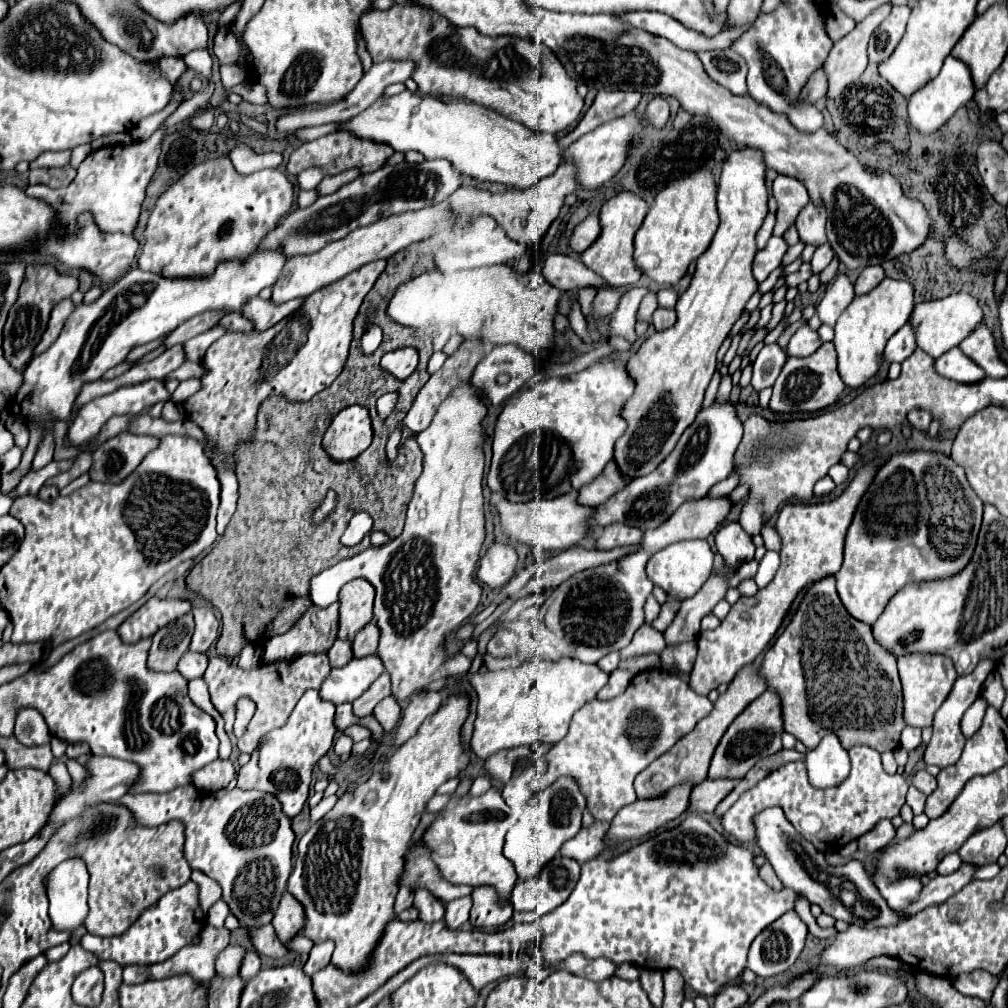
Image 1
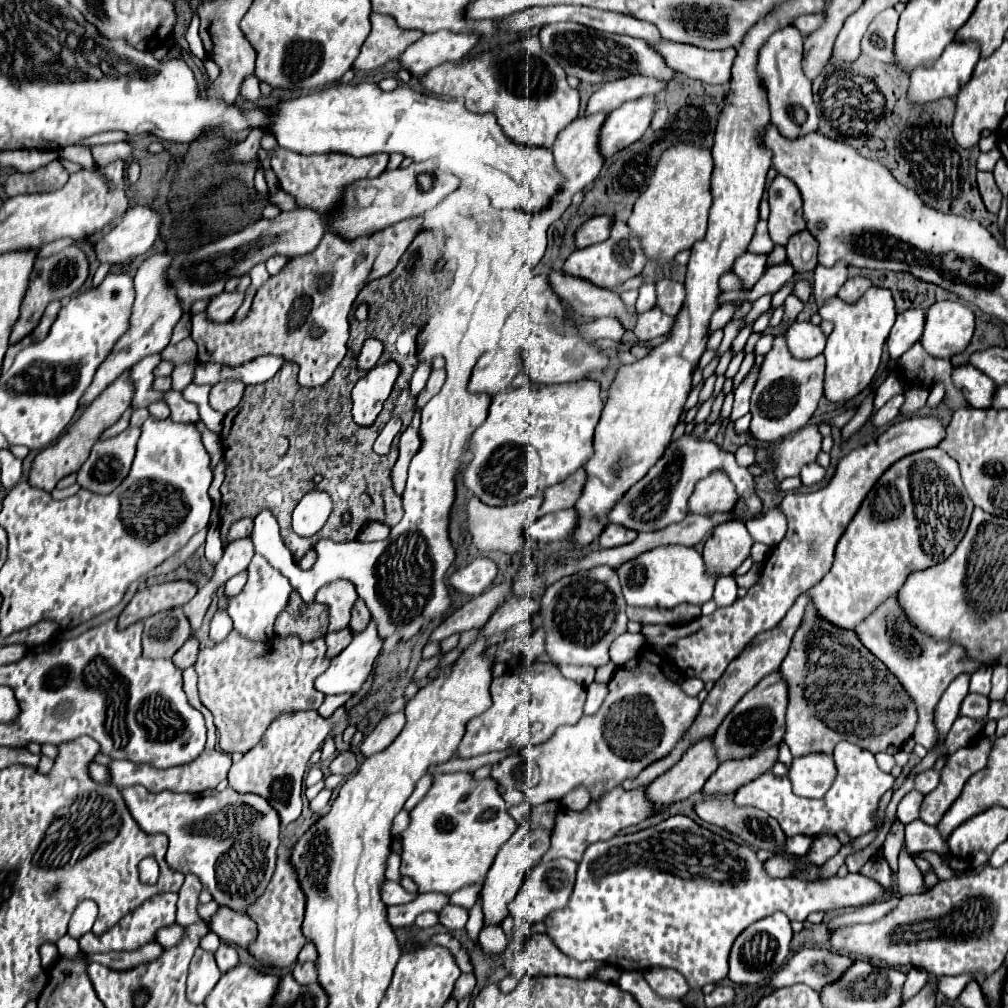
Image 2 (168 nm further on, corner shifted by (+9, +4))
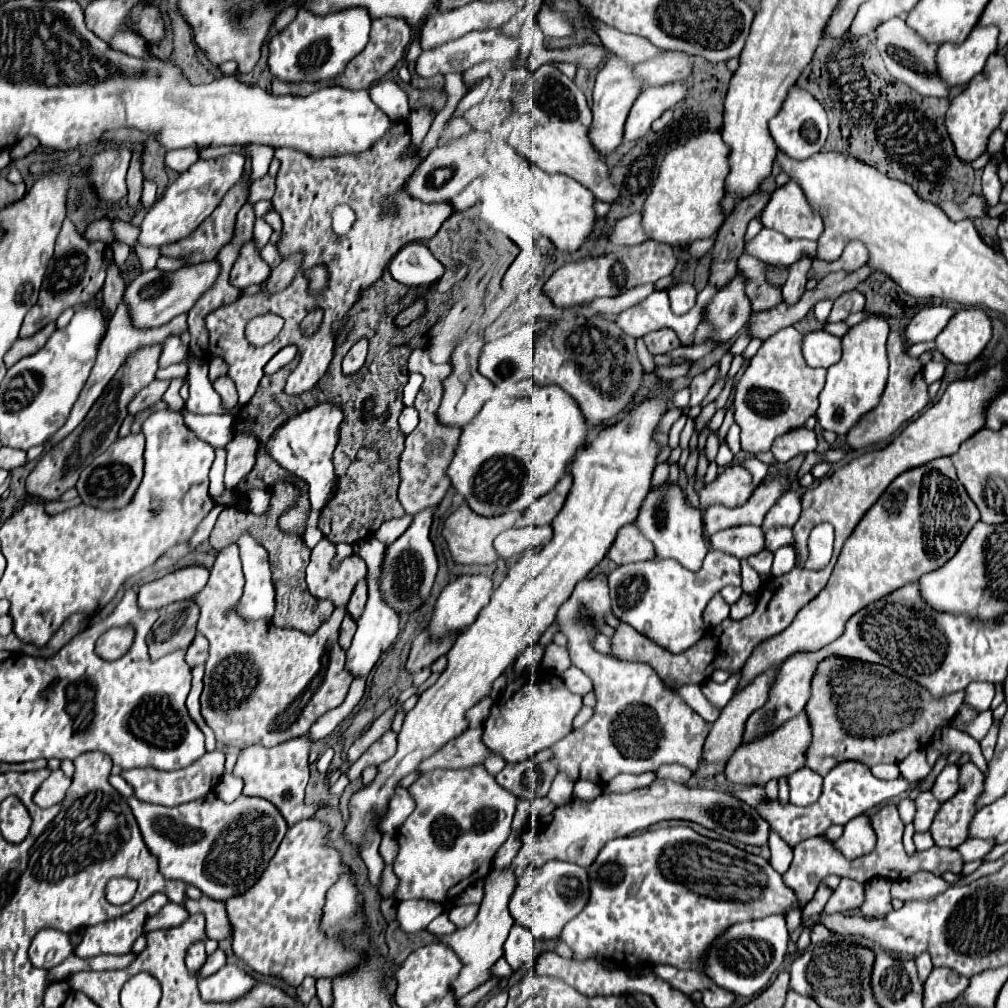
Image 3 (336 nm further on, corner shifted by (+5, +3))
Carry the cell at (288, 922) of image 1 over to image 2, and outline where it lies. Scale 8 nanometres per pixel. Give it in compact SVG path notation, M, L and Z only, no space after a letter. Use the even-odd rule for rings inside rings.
M278 858L276 872L266 888L266 892L246 910L246 914L258 924L258 938L248 946L248 952L268 966L286 968L296 962L298 952L306 944L304 934L300 932L300 924L304 918L304 894L296 880L296 872L288 860Z

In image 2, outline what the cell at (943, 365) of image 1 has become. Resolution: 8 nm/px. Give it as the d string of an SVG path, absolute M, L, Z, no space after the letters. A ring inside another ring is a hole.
M972 364L952 368L952 382L974 408L990 408L996 384Z

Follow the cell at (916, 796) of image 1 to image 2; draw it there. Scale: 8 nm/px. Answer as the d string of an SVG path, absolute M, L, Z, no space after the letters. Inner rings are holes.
M910 790L898 804L898 820L902 824L908 824L912 820L918 818L918 808L920 808L920 802L922 802L924 794L918 792L918 790Z

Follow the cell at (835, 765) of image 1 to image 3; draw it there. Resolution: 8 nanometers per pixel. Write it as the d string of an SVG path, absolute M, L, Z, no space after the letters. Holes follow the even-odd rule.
M804 767L788 777L788 787L790 787L790 803L806 807L818 801L822 793L822 777Z

